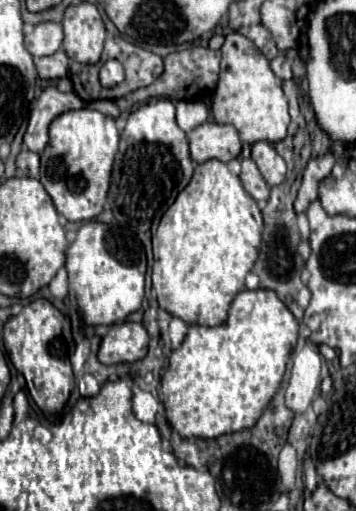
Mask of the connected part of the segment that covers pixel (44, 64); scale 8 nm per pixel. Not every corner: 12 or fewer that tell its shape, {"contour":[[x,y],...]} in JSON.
{"contour":[[64,50],[36,60],[42,80],[68,74],[70,58]]}

